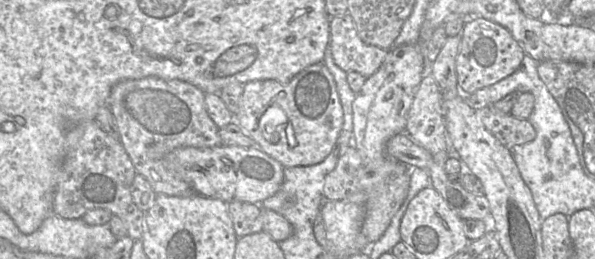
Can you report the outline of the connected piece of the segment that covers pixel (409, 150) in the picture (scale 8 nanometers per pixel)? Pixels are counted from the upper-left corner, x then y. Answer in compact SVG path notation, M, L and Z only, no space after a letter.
M398 133L390 138L386 150L390 157L410 166L426 169L432 162L429 151L416 143L407 133Z

